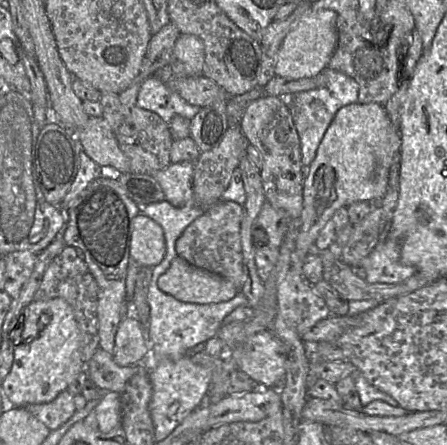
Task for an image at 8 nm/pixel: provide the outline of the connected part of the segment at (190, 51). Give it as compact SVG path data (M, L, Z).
M180 34L175 42L172 60L179 60L188 69L188 76L202 76L205 53L202 40L192 34Z

